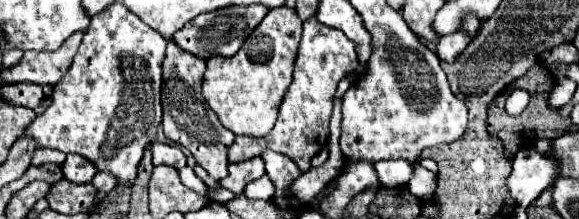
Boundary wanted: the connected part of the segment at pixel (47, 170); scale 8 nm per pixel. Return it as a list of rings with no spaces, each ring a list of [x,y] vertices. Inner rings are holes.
[[[41,164],[41,166],[29,166],[27,172],[23,174],[23,186],[27,186],[27,176],[29,176],[29,182],[33,180],[45,180],[49,184],[55,184],[63,178],[63,172],[57,164]]]

